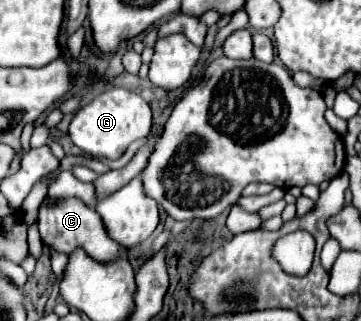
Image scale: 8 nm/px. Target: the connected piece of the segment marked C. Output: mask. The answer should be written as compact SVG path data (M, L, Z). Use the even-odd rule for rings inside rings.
M46 196L44 202L40 204L38 228L40 228L42 242L64 254L70 254L78 246L82 246L98 262L108 262L116 256L126 254L126 250L120 244L116 244L108 238L104 224L100 222L100 216L96 214L96 210L86 206L80 198L50 198L50 196Z

